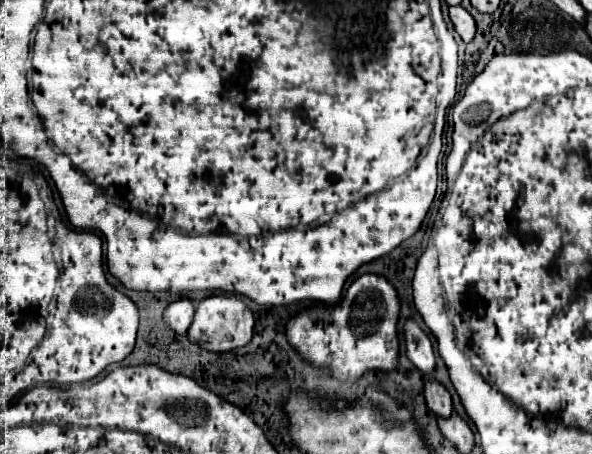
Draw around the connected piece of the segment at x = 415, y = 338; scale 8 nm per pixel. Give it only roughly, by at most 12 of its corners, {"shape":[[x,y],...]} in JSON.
{"shape":[[406,324],[406,354],[422,374],[436,370],[430,338]]}

